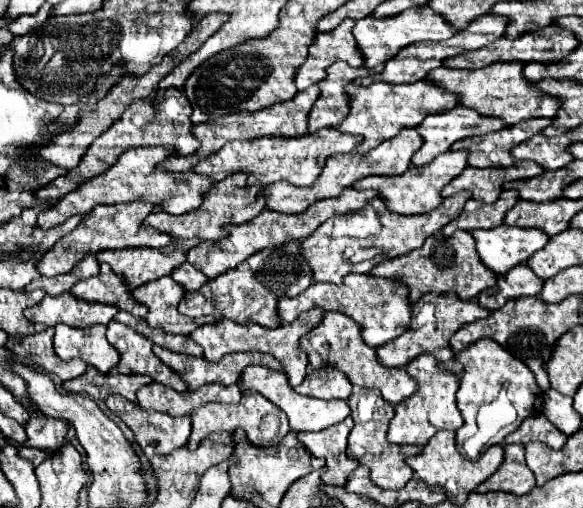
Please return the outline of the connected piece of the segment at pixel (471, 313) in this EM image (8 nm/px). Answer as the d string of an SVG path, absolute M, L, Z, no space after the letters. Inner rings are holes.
M440 293L440 297L430 297L430 295L424 295L420 297L418 303L414 303L412 307L412 323L410 327L406 329L406 333L402 333L400 337L388 341L386 345L378 347L378 359L382 365L386 367L404 367L408 365L412 359L416 359L418 355L422 353L432 353L438 357L440 365L456 375L462 375L464 373L464 367L460 365L452 365L456 363L456 357L450 349L450 337L466 323L472 323L472 321L478 321L478 319L484 319L488 317L490 311L480 307L474 299L460 299L458 295L454 293Z

